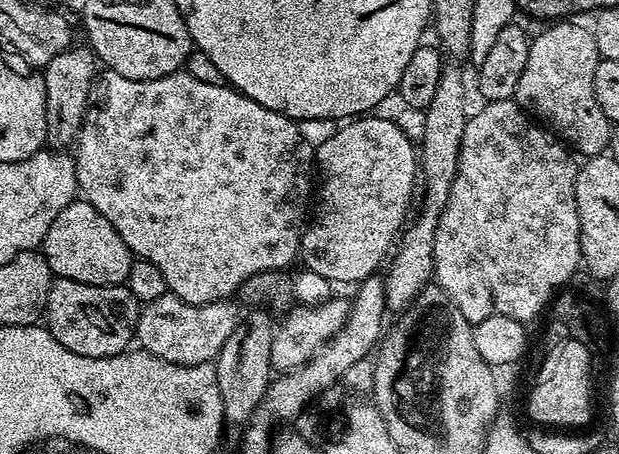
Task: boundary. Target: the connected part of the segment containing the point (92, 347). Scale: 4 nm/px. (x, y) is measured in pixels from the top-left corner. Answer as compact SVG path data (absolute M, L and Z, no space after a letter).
M55 278L47 293L45 328L57 340L57 344L65 344L65 348L69 348L69 352L77 352L77 356L111 358L114 354L124 353L132 345L140 309L141 303L135 299L133 292L128 290L126 285L94 286L68 278Z

